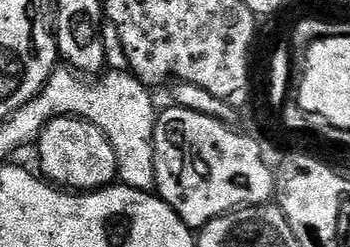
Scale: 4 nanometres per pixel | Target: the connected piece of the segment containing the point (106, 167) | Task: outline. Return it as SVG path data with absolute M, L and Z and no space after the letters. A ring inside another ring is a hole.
M58 117L53 119L39 132L37 150L39 149L39 165L42 176L48 182L68 191L90 191L106 189L116 184L119 176L119 160L117 151L113 151L113 143L93 123L80 117Z

